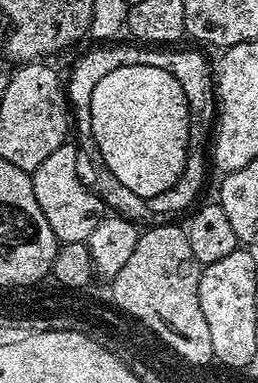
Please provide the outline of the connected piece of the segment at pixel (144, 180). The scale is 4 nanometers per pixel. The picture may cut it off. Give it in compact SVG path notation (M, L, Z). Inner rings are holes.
M119 66L119 70L105 75L99 86L95 86L95 94L91 94L91 130L92 143L99 146L100 163L111 170L127 190L146 198L163 194L163 190L175 186L181 176L189 145L189 107L183 86L179 86L167 70L159 70L159 66Z

